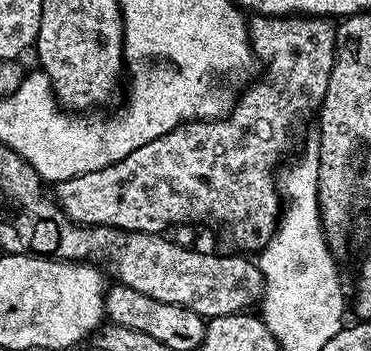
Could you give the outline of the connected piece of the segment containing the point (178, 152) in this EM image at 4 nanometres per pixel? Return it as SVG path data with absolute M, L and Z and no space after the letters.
M253 16L248 21L248 41L252 44L253 58L264 64L264 78L237 96L228 116L217 117L214 121L185 121L174 131L138 147L138 151L130 151L130 155L118 163L55 182L56 204L77 225L109 225L111 229L130 233L163 234L171 225L201 221L204 225L220 228L221 250L233 255L259 254L275 236L282 216L276 164L292 145L296 117L315 114L324 102L326 87L330 87L330 73L336 58L336 28L326 17Z

